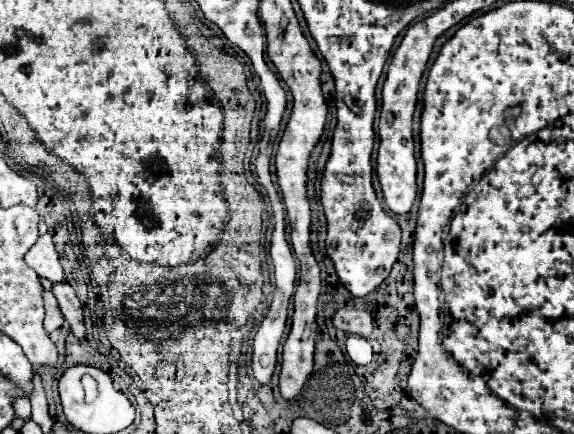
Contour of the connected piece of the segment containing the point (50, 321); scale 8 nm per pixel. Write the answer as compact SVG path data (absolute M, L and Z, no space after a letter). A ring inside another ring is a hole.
M43 288L43 292L45 292L45 330L51 334L53 330L57 330L57 328L61 328L61 324L63 324L63 316L61 316L61 312L59 312L59 306L57 306L57 300L55 300L55 296L47 290L47 288Z

